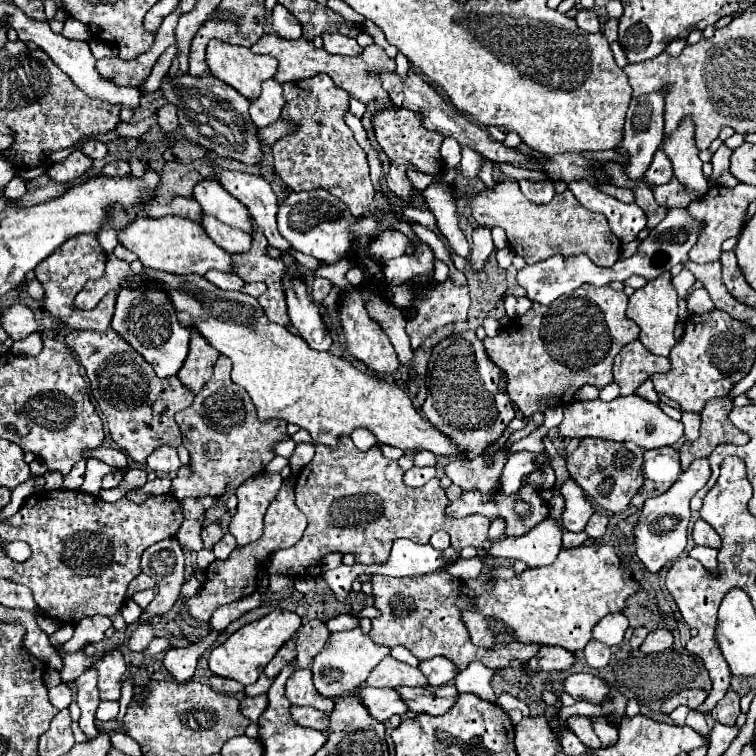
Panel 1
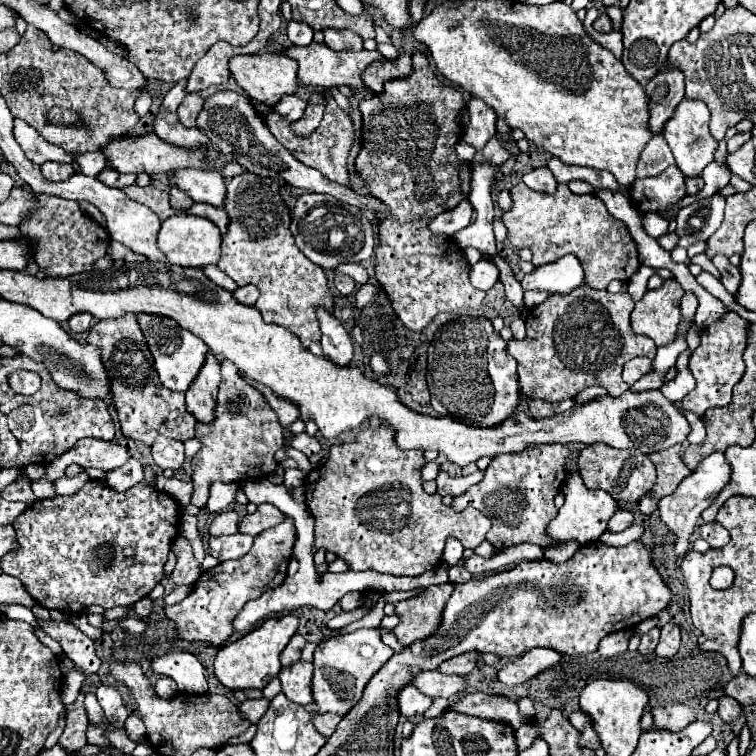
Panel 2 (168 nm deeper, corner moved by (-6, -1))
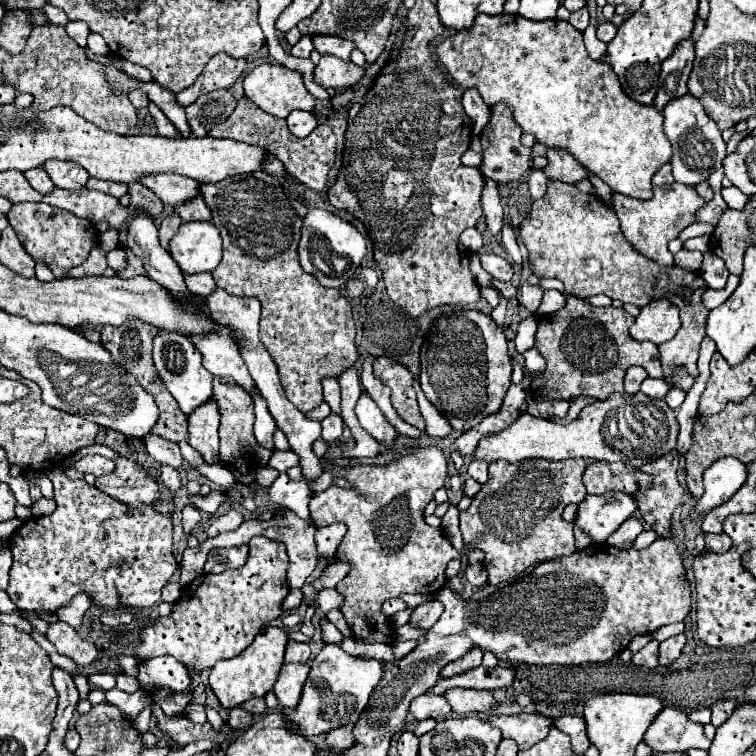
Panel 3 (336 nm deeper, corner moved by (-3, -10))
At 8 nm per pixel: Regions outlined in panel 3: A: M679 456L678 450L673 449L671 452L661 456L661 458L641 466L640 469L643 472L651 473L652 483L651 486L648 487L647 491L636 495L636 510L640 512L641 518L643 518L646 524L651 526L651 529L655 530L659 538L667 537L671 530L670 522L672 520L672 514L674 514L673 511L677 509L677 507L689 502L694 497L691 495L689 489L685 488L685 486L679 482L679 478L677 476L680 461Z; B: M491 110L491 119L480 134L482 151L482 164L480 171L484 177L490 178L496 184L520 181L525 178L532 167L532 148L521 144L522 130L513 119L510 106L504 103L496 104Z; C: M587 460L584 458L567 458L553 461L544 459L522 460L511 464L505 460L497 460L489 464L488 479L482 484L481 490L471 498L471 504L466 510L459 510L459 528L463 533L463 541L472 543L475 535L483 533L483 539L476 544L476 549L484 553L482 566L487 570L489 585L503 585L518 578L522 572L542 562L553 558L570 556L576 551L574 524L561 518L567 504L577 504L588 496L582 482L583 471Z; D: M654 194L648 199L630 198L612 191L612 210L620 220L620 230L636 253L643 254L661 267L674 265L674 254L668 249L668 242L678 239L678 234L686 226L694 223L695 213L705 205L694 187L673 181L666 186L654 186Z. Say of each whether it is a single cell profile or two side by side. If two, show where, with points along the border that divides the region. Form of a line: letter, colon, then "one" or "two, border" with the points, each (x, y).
A: one
B: one
C: one
D: one

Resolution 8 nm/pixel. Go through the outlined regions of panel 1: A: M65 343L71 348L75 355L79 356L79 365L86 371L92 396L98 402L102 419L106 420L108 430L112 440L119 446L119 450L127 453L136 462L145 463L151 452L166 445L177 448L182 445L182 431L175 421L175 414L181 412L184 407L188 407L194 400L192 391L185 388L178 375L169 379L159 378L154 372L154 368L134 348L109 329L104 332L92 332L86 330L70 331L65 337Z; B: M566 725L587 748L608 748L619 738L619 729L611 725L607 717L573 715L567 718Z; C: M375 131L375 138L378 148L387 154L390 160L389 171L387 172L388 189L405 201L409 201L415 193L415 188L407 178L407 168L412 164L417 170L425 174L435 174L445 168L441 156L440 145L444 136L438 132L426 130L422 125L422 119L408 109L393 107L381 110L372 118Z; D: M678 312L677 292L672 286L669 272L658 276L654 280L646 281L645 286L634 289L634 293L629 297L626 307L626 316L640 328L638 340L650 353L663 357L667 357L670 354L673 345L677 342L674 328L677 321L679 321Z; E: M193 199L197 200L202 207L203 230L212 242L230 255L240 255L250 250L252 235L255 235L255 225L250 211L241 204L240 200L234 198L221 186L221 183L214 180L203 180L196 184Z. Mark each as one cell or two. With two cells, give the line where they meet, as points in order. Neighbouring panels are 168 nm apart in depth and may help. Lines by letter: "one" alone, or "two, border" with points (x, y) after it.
A: one
B: two, border (593, 717), (593, 731), (601, 746)
C: one
D: one
E: two, border (203, 215), (213, 216), (220, 222), (237, 227), (251, 235)

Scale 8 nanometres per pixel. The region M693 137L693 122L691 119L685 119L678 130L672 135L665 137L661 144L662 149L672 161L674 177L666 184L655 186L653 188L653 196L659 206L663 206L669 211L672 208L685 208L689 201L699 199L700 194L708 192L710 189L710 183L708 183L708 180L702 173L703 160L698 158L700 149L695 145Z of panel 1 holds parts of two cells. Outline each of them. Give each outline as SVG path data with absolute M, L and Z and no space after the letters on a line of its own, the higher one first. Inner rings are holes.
M685 119L678 130L665 137L661 147L672 161L673 174L677 182L691 195L703 194L710 183L702 173L703 160L698 158L700 149L693 141L694 130L691 119Z
M675 177L666 184L660 184L653 188L653 196L659 206L663 206L667 210L672 208L685 208L685 205L691 200L699 199L700 194L691 195L685 191L684 186L677 182Z

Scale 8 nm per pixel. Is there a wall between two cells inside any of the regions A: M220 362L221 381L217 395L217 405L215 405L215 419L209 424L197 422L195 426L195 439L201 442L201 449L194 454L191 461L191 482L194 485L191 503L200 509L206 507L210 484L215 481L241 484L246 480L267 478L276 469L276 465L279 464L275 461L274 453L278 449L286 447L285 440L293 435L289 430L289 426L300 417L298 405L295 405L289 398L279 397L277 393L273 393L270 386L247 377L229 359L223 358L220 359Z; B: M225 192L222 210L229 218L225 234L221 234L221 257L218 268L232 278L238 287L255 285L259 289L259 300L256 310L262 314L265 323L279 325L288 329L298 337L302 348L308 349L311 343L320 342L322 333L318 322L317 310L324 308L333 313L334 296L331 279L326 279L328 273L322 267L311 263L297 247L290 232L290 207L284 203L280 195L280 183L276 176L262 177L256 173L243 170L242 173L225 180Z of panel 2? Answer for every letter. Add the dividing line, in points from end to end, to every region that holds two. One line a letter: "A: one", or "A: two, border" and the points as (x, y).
A: two, border (239, 370), (237, 374), (261, 395), (276, 415), (285, 439)
B: one

